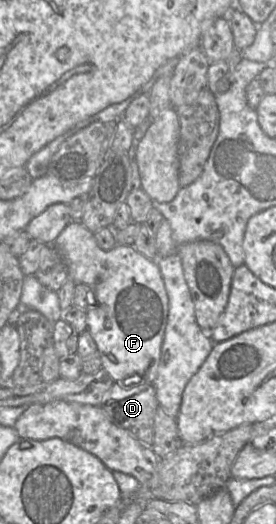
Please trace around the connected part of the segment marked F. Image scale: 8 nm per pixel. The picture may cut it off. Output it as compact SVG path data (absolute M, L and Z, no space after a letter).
M71 221L55 239L53 245L64 260L69 278L74 280L76 283L88 285L92 290L92 294L95 298L95 305L88 307L86 310L87 331L90 333L96 344L96 354L98 354L102 368L109 374L114 383L123 381L125 378L132 375L138 375L141 383L153 384L157 375L161 356L161 347L168 317L168 296L157 260L145 257L139 253L134 246L116 245L111 250L102 250L95 240L94 233L83 226L80 221Z

